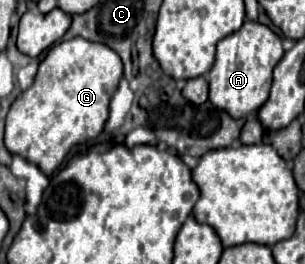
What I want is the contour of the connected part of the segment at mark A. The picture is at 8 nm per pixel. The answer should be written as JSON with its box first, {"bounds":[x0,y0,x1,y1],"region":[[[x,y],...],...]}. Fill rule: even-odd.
{"bounds":[206,20,284,118],"region":[[[246,20],[240,30],[228,34],[218,42],[216,62],[206,74],[210,82],[210,102],[224,108],[232,118],[244,118],[256,112],[268,98],[272,84],[272,70],[284,56],[280,36],[260,22]]]}

